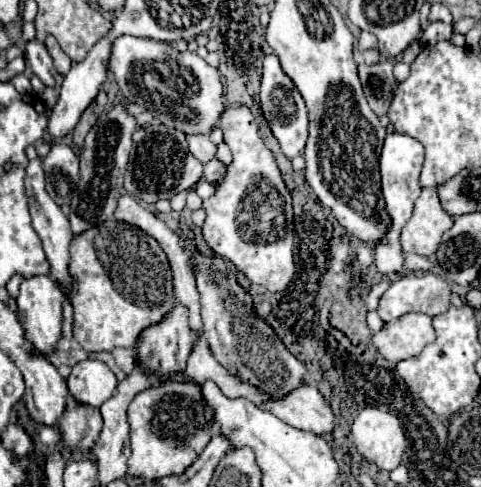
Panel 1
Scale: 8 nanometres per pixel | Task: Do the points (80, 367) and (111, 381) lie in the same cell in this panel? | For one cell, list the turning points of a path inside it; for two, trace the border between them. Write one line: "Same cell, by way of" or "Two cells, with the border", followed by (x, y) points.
Same cell, by way of (95, 372)

